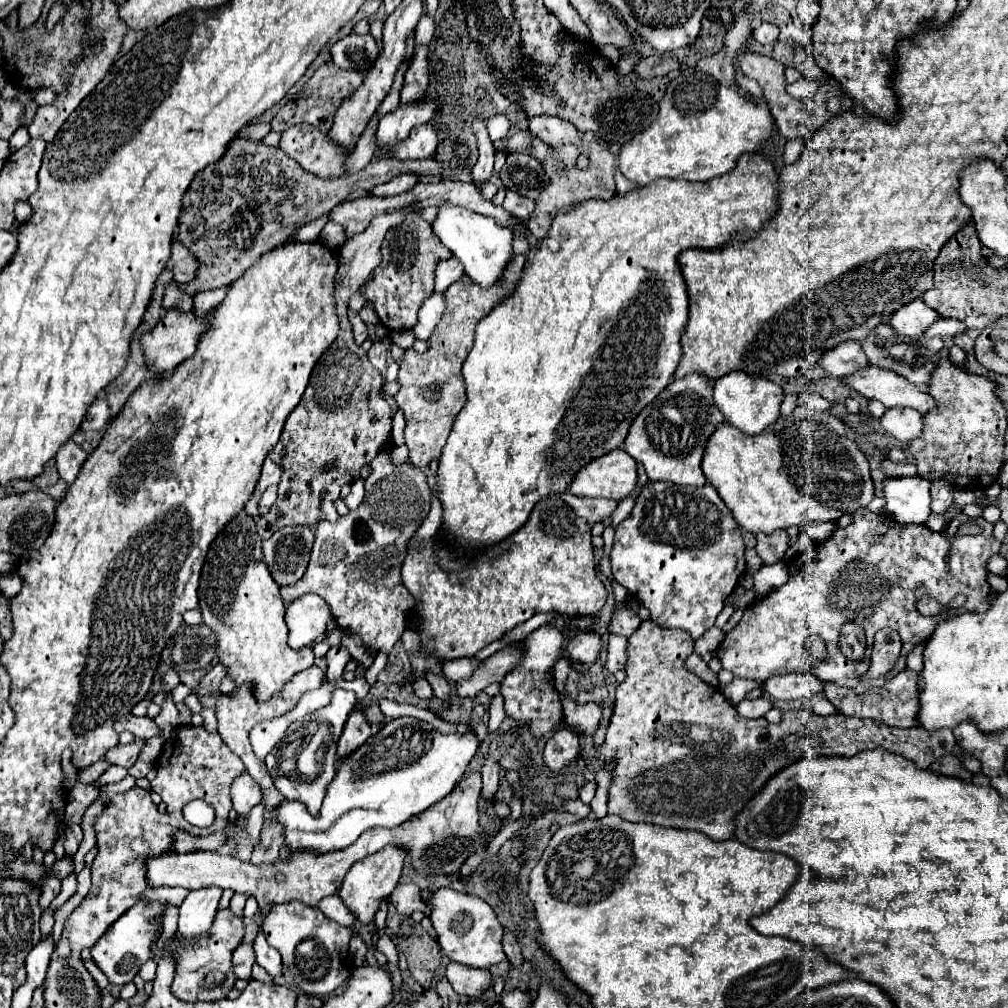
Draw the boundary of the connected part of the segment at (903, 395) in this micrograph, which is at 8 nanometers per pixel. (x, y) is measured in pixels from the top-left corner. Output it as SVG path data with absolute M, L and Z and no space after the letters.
M876 365L858 369L842 377L842 385L860 393L866 399L876 399L884 403L888 409L910 407L924 415L928 409L936 407L936 401L928 393L904 381L904 377L900 377L898 373L892 373L890 369L880 369Z

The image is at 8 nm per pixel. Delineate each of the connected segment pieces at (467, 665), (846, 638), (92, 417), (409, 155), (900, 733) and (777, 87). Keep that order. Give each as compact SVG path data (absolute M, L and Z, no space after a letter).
M446 659L446 661L440 661L442 665L442 671L444 671L444 677L446 679L452 679L452 681L458 681L458 679L464 679L464 677L470 677L474 667L478 667L482 661L476 661L476 659Z
M844 623L844 629L840 629L840 651L844 653L844 657L852 661L864 659L866 637L864 637L862 627L854 623Z
M96 399L88 411L86 411L86 417L84 421L80 423L80 429L84 431L90 431L90 429L104 429L104 425L108 423L110 419L110 411L108 411L108 403L104 399Z
M424 123L418 125L410 131L410 135L396 143L396 147L392 149L392 157L396 159L428 159L434 157L438 147L438 139L436 139L436 131L432 123Z
M642 621L640 629L628 637L626 679L616 689L614 715L606 733L606 743L598 747L598 757L602 763L612 757L618 763L608 797L610 815L618 815L626 821L644 821L662 827L700 831L712 841L726 841L734 831L734 815L756 793L762 791L772 775L788 767L790 761L794 763L802 759L806 753L854 757L858 751L884 747L914 761L920 769L928 769L936 759L956 747L952 729L898 729L880 721L854 719L840 713L820 717L812 711L796 709L786 711L782 721L776 725L768 723L766 719L744 719L716 687L706 685L684 667L684 659L692 653L692 643L692 637L688 637L684 629L664 629L654 621Z
M742 53L740 55L740 69L746 77L750 79L756 79L758 85L762 87L764 91L764 99L768 103L768 109L780 129L780 133L786 137L786 139L792 139L792 137L810 137L814 135L818 129L830 120L830 117L838 115L838 113L844 113L852 107L852 99L848 95L844 95L840 89L836 87L822 87L820 91L816 91L810 99L794 99L786 93L786 77L784 77L784 65L774 61L772 57L766 57L766 55L756 55L756 53Z

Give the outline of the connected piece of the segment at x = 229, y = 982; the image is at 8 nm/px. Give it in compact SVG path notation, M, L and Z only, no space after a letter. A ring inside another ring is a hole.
M222 909L216 913L212 927L204 935L208 935L208 937L196 937L192 941L176 941L174 937L170 937L164 941L164 943L176 943L174 951L172 951L174 961L176 961L176 971L174 971L174 981L170 985L170 991L182 1001L196 1003L196 1001L224 999L234 989L234 983L238 979L232 971L232 951L242 943L242 937L244 937L242 917L236 917L230 909ZM212 969L226 973L226 981L220 987L206 989L206 987L202 987L202 981Z

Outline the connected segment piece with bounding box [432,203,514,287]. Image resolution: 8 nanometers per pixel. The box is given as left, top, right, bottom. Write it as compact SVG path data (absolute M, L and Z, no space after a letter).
M440 203L438 215L432 223L434 235L462 261L464 271L480 285L488 287L500 279L510 257L512 257L512 231L500 229L490 217L472 213L460 205Z

